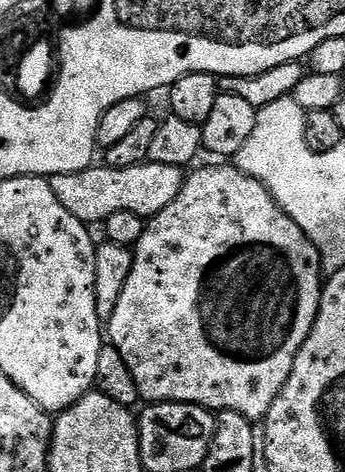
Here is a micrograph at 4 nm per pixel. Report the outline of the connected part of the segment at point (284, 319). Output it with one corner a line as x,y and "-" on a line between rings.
214,164
218,165
210,165
207,169
195,168
193,170
195,173
191,177
189,174
183,180
180,195
176,195
176,199
172,199
172,203
168,203
168,207
164,207
164,211
160,211
156,216
147,220
144,235
140,235
138,244
133,246
134,262
132,263
132,275
128,275
128,283
124,283
124,292
120,295
120,303
116,303
116,311
112,311
112,319
108,322
108,341
109,344
116,347
116,351
120,351
120,355
124,355
124,363
128,363
128,371
132,371
132,379
136,379
138,395
143,402
179,401
180,403
188,403
189,405
199,405
211,411
221,411
224,409
228,411
240,411
240,415
244,415
249,421
258,423
265,418
266,412
269,411
272,403
276,399
276,395
280,395
284,383
288,383
288,375
292,375
292,363
296,363
296,355
300,351
300,347
304,347
304,339
308,339
308,335
312,331
312,323
316,323
316,315
320,307
320,299
322,298
324,270
322,260
318,254
318,248
314,246
312,239
308,239
308,235
304,235
304,231
300,231
300,227
296,227
296,223
292,218
280,208
274,196
266,190
264,183
260,183
256,179
244,175
233,164

